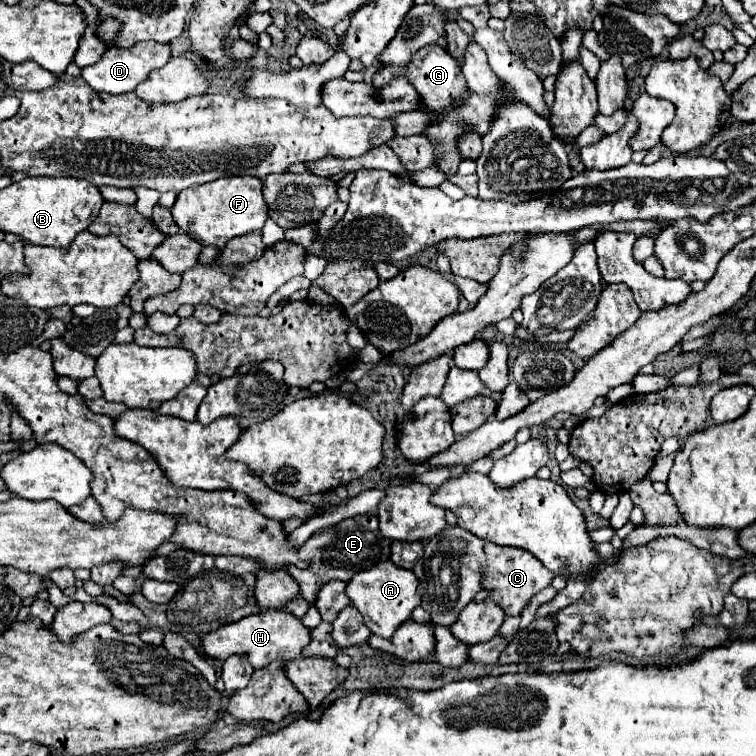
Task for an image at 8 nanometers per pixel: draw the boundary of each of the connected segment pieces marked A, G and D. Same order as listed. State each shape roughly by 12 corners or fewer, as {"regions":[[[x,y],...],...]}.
{"regions":[[[390,559],[346,587],[374,635],[390,639],[420,605],[418,577]],[[442,47],[420,49],[406,65],[380,65],[376,87],[412,81],[428,109],[466,91],[460,63]],[[170,43],[108,47],[82,69],[94,91],[130,93],[172,57]]]}

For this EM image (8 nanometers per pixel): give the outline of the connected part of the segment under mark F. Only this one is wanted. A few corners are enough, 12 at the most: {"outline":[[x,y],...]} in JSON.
{"outline":[[222,177],[184,189],[172,217],[220,249],[264,227],[262,181]]}

